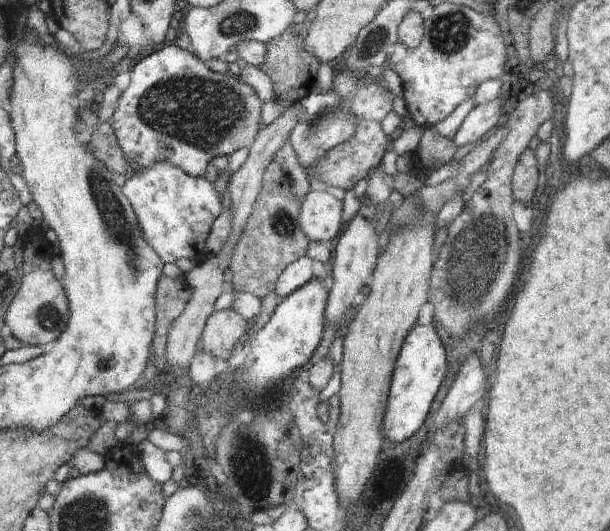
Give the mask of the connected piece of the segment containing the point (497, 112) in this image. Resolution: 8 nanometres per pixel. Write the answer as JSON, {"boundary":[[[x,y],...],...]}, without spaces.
{"boundary":[[[502,95],[492,102],[475,106],[464,118],[464,122],[453,137],[454,145],[466,146],[466,144],[474,144],[482,140],[494,126],[503,122],[504,110],[506,106],[502,102]]]}

